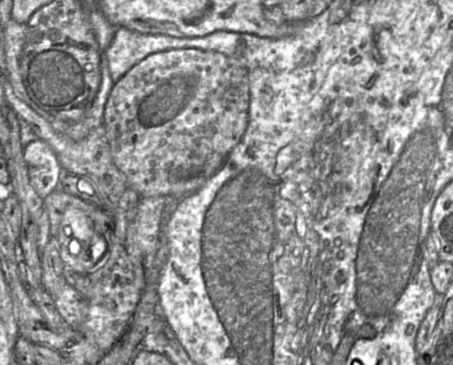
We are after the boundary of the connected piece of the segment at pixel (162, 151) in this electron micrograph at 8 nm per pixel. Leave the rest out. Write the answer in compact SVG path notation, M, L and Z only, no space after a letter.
M194 48L172 49L151 54L133 66L114 84L105 104L103 125L113 162L124 174L128 186L137 191L141 197L184 198L188 196L185 192L185 181L193 177L212 177L222 167L231 151L240 143L248 126L249 104L250 90L247 70L233 58L219 52Z

